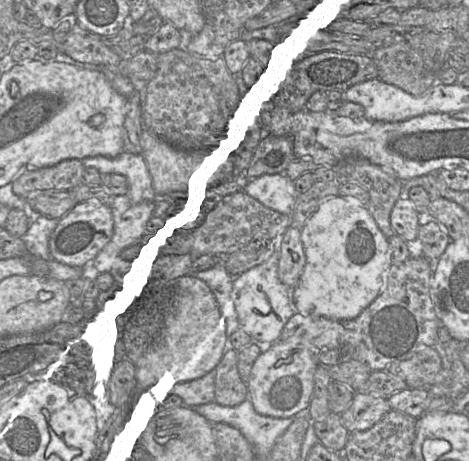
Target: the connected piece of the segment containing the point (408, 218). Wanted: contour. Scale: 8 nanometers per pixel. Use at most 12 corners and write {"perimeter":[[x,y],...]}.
{"perimeter":[[408,193],[390,213],[394,233],[407,243],[416,240],[418,211]]}

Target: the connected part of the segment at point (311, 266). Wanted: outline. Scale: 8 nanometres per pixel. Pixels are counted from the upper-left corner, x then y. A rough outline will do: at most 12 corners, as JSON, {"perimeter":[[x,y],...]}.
{"perimeter":[[358,199],[300,229],[300,314],[353,319],[383,291],[389,239]]}

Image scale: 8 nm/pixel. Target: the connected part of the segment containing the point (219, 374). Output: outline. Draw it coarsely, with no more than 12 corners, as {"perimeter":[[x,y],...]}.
{"perimeter":[[227,340],[214,369],[215,402],[236,406],[248,397]]}

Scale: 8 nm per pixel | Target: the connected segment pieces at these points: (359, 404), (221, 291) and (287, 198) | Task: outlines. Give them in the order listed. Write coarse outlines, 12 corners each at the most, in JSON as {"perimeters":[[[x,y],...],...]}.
{"perimeters":[[[355,392],[340,415],[348,432],[371,428],[388,398]],[[222,264],[189,275],[205,282],[225,318],[226,335],[239,328],[232,276]],[[285,174],[235,177],[264,206],[292,214],[297,194]]]}

